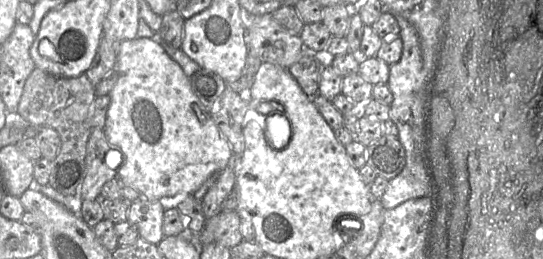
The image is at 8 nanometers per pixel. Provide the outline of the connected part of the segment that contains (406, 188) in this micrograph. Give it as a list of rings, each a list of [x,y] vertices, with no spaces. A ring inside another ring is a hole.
[[[395,16],[402,40],[402,54],[400,59],[390,65],[387,86],[392,93],[389,105],[389,119],[398,130],[398,140],[403,146],[405,164],[402,171],[388,181],[380,202],[388,210],[414,198],[430,196],[430,180],[426,175],[426,155],[424,152],[425,115],[429,98],[429,82],[426,79],[421,56],[420,41],[415,28],[402,16]]]

